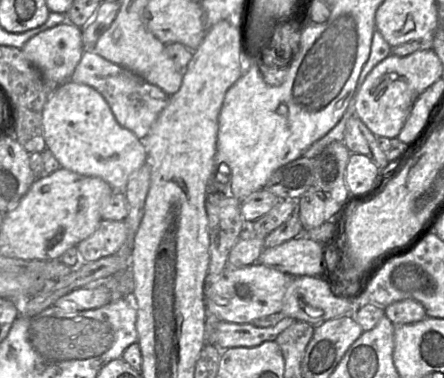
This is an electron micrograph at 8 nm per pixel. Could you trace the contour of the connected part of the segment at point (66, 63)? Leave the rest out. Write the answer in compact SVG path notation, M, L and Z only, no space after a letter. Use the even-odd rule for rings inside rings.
M63 22L33 36L22 51L44 77L62 84L70 80L84 52L82 30Z

